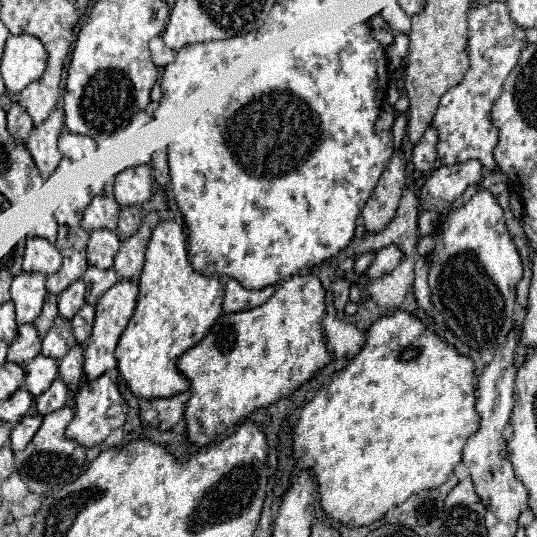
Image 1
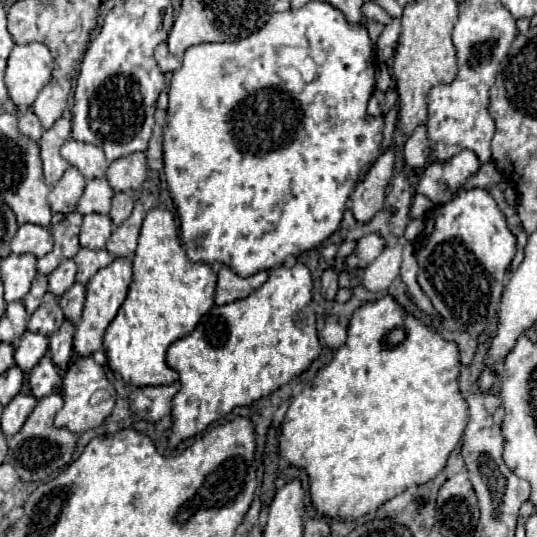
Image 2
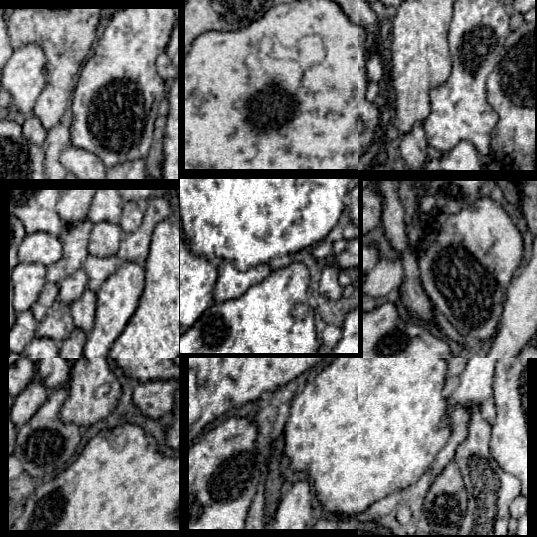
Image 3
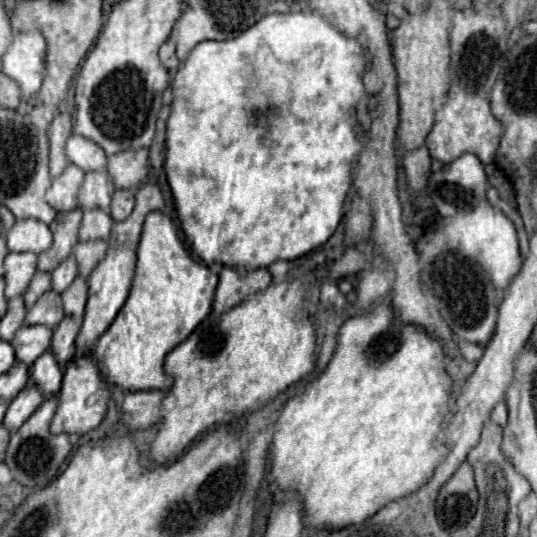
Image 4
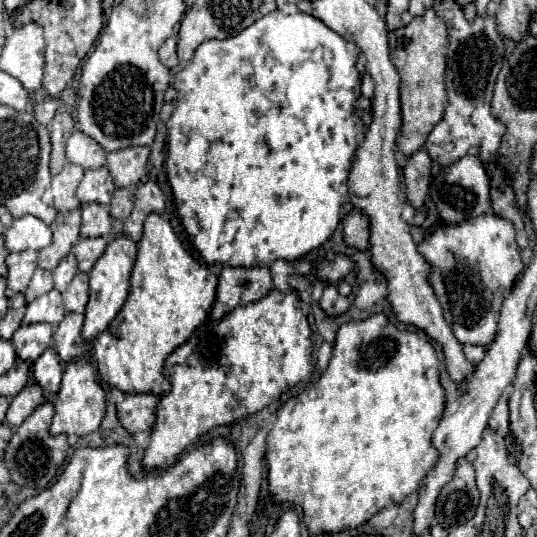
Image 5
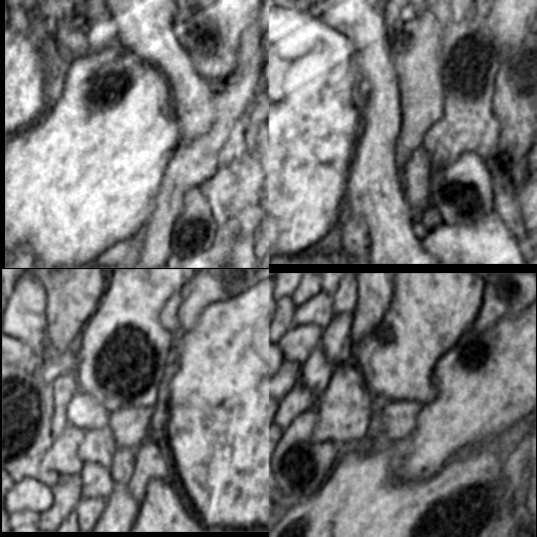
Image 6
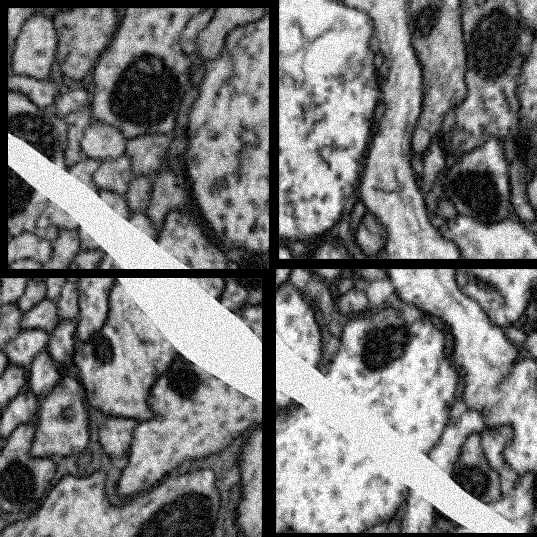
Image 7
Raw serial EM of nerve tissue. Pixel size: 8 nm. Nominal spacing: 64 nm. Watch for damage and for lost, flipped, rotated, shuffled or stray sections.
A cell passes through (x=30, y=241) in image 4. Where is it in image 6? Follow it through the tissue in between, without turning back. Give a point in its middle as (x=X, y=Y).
(x=31, y=494)

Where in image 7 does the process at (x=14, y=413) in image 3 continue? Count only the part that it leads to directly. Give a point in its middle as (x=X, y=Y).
(x=23, y=408)

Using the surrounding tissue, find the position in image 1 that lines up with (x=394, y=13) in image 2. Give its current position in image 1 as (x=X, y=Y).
(x=401, y=26)

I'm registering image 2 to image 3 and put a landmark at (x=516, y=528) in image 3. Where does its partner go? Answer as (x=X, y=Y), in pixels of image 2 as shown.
(x=526, y=530)

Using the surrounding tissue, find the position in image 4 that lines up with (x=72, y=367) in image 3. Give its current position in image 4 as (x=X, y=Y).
(x=64, y=375)

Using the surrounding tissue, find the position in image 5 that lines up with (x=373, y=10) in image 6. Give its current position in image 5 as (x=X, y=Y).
(x=373, y=15)

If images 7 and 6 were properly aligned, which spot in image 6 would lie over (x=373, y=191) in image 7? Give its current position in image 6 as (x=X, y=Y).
(x=359, y=202)

